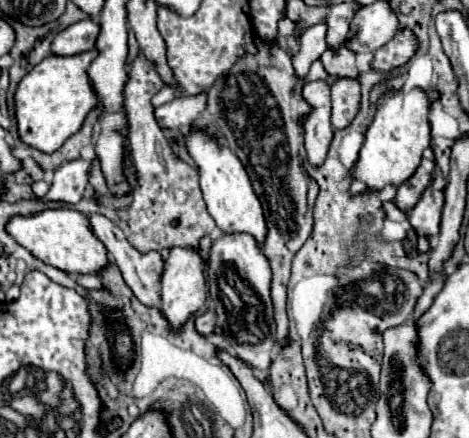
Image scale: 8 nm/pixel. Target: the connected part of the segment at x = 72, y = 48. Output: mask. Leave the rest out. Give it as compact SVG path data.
M92 18L80 20L56 36L56 40L52 42L52 52L60 56L74 56L80 52L88 52L96 48L98 34L100 34L98 22L94 22Z

